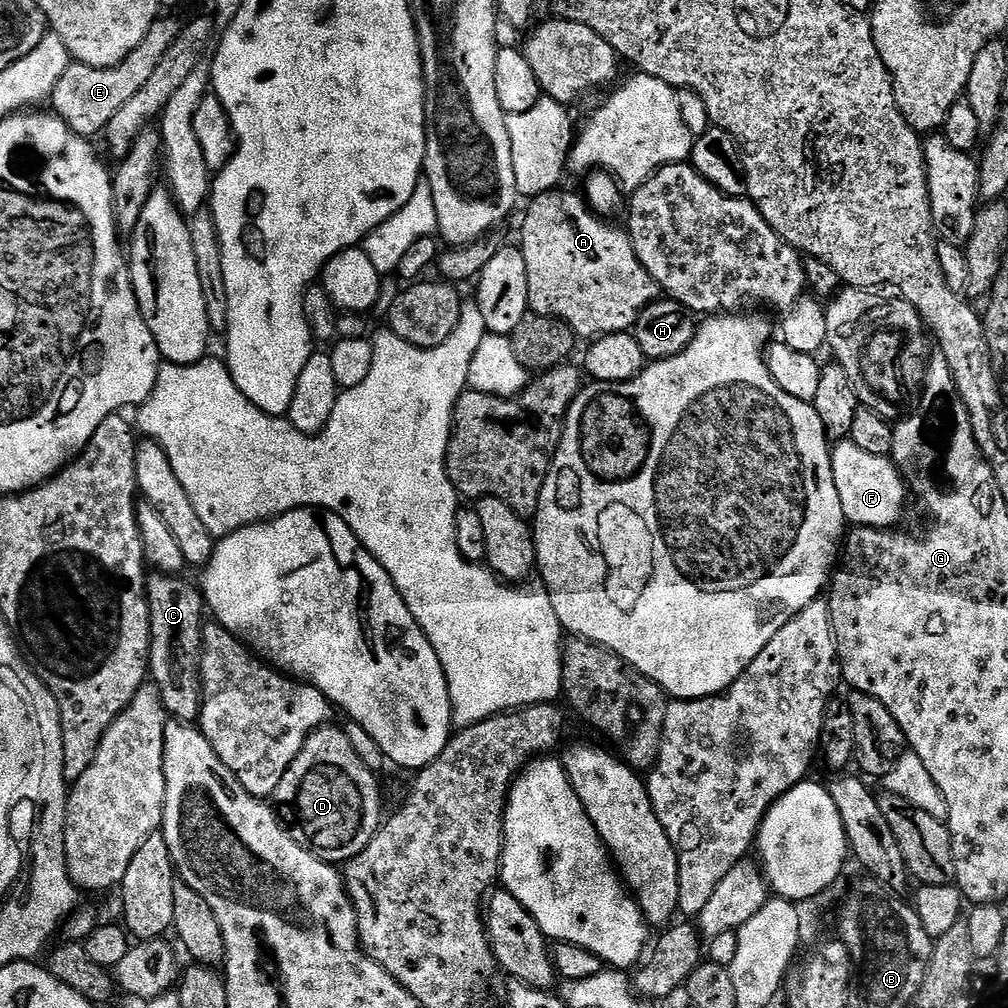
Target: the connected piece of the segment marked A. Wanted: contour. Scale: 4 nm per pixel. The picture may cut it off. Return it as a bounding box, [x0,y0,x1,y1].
[518,191,657,338]

